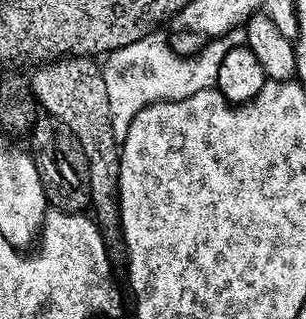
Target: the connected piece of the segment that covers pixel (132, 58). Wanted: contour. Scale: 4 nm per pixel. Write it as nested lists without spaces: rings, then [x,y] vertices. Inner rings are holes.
[[[237,30],[209,43],[197,60],[182,60],[166,44],[160,34],[145,37],[128,48],[118,49],[107,55],[103,63],[103,74],[108,91],[108,104],[112,108],[112,132],[120,144],[128,140],[132,120],[158,102],[179,102],[191,99],[202,91],[215,89],[218,84],[220,69],[228,53],[243,49],[248,36],[245,31]]]

